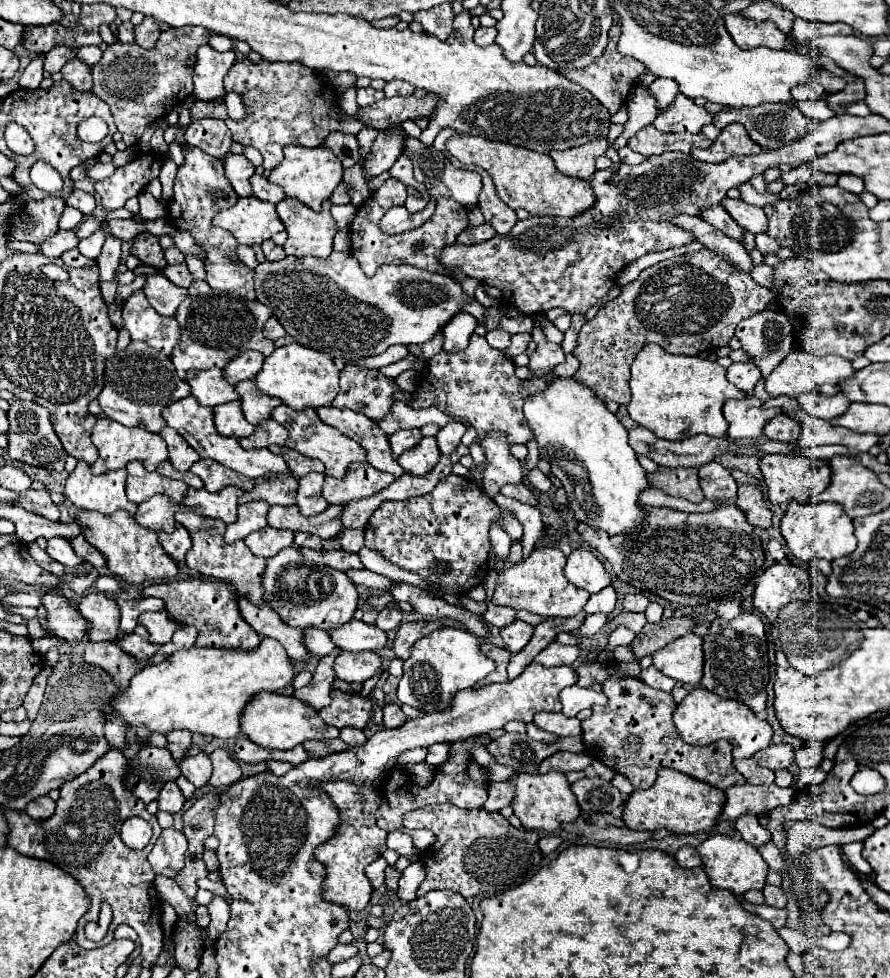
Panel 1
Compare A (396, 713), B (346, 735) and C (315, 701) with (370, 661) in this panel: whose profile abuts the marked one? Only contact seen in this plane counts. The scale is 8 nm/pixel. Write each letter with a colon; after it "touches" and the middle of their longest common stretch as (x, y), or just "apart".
A: apart
B: apart
C: touches (333, 663)

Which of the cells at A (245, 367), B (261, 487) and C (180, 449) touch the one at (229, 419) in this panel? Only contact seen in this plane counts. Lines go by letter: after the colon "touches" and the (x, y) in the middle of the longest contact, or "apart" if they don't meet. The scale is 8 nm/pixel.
A: apart
B: apart
C: apart

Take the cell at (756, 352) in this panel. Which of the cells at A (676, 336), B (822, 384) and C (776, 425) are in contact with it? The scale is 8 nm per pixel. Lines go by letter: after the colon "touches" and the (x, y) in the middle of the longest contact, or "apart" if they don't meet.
A: touches (747, 318)
B: touches (780, 364)
C: apart

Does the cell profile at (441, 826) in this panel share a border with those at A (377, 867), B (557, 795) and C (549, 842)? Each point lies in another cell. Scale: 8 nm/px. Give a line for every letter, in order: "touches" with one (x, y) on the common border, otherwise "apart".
A: apart
B: touches (535, 830)
C: touches (538, 846)

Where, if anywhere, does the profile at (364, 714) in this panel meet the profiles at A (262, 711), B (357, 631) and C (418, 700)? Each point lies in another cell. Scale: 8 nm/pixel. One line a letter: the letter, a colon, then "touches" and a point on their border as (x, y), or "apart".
A: touches (326, 722)
B: apart
C: apart

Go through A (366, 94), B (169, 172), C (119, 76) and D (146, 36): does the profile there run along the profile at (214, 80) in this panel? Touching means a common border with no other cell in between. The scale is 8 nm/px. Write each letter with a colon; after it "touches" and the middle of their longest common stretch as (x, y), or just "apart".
A: apart
B: apart
C: touches (192, 81)
D: apart

